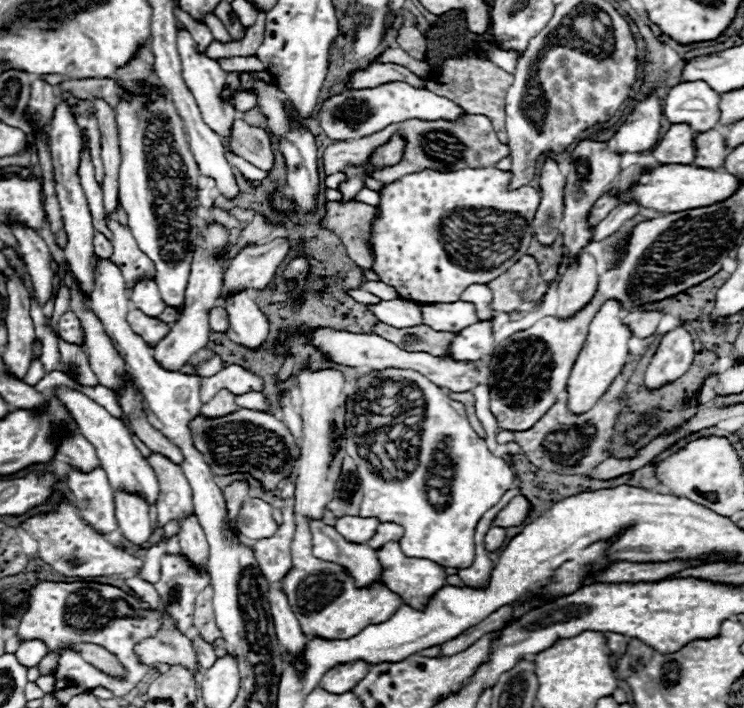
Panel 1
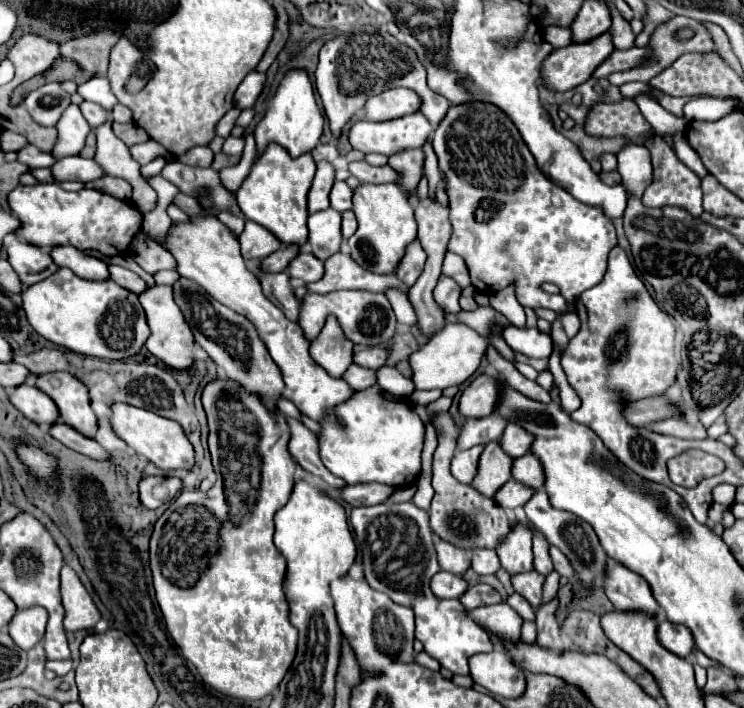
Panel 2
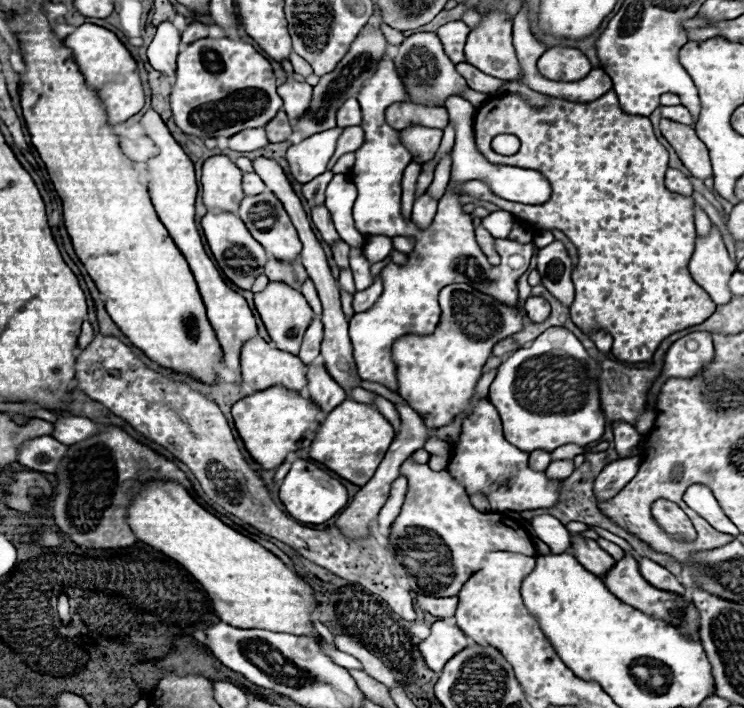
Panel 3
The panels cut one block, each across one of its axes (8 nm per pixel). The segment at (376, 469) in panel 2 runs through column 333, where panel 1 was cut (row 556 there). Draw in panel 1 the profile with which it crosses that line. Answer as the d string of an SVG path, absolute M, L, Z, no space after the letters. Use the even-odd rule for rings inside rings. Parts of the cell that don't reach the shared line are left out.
M384 368L374 372L374 376L418 384L426 402L402 410L400 416L390 416L390 426L376 426L368 410L346 410L346 440L354 440L358 456L364 458L356 464L364 492L360 514L376 516L380 522L402 524L404 538L400 548L410 558L428 558L450 568L470 566L474 560L474 526L514 484L512 468L502 458L496 458L472 430L464 404L448 398L440 386L420 372ZM434 416L438 426L434 426ZM366 462L372 472L366 468ZM374 472L388 480L378 480Z

